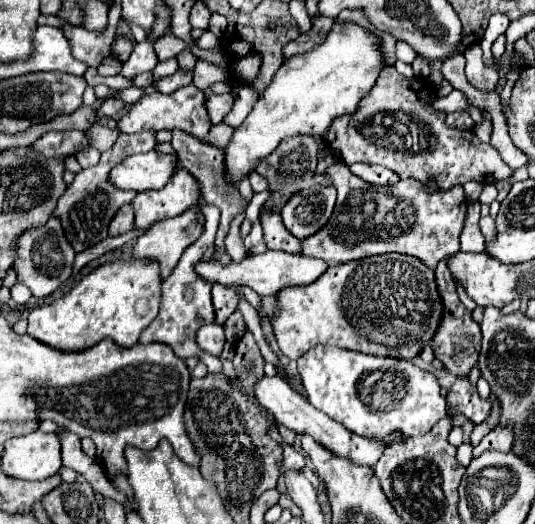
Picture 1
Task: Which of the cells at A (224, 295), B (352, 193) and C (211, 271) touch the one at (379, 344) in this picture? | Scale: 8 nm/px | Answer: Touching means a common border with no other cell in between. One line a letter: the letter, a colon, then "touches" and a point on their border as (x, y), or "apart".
A: apart
B: touches (386, 253)
C: touches (305, 284)

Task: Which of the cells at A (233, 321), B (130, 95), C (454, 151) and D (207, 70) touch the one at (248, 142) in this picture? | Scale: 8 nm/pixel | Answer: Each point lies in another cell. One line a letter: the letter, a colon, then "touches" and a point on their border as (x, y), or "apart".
A: apart
B: apart
C: touches (357, 104)
D: apart

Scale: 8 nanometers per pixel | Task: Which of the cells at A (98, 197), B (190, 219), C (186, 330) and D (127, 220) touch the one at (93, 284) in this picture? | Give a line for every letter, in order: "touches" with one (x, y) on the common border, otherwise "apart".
A: apart
B: touches (151, 258)
C: touches (157, 314)
D: apart

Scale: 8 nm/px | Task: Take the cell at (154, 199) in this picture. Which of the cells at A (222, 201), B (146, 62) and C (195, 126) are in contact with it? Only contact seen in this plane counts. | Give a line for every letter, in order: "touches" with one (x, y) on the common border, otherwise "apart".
A: touches (194, 178)
B: apart
C: apart

